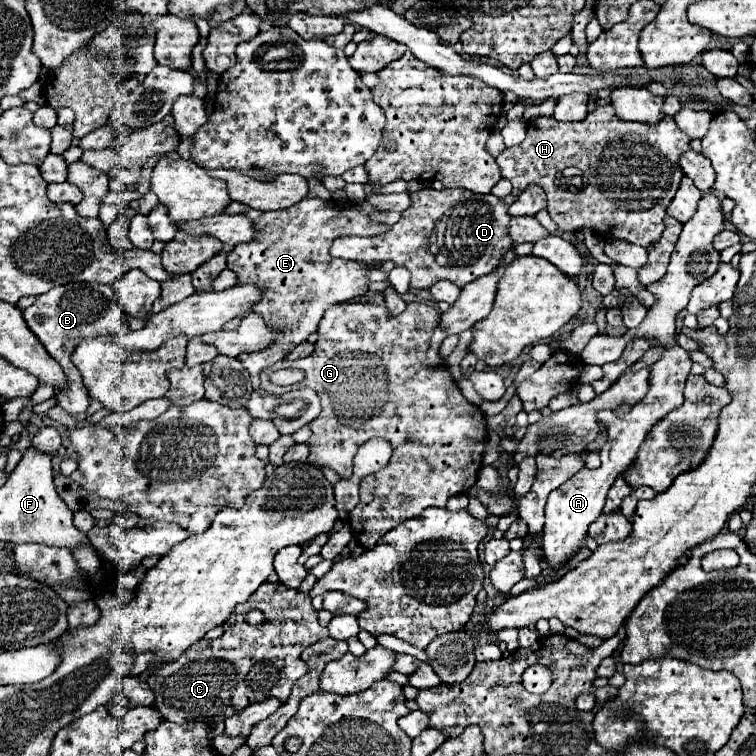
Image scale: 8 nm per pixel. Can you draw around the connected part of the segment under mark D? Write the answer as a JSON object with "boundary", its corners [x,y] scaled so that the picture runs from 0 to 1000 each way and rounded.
{"boundary":[[[558,249],[542,259],[545,272],[532,280],[529,294],[524,294],[513,310],[495,315],[452,312],[439,323],[437,336],[442,341],[481,347],[489,354],[503,352],[508,344],[519,344],[524,352],[534,352],[545,360],[542,381],[566,384],[582,370],[593,370],[606,381],[614,381],[616,376],[651,362],[667,336],[677,328],[677,315],[672,310],[672,272],[683,259],[675,257],[669,262],[656,262],[653,257],[627,257],[614,249],[585,254]]]}

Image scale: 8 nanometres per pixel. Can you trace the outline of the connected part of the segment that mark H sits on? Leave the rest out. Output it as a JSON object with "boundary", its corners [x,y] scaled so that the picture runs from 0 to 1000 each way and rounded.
{"boundary":[[[804,138],[804,140],[788,140],[788,146],[783,146],[772,161],[738,161],[725,153],[698,159],[698,177],[693,188],[669,196],[656,209],[656,214],[661,220],[664,235],[675,238],[680,249],[696,251],[701,243],[712,243],[722,257],[730,254],[730,249],[733,254],[738,254],[738,249],[733,246],[735,233],[730,233],[730,225],[746,225],[751,220],[767,222],[778,243],[767,249],[767,254],[749,251],[746,259],[738,259],[725,267],[725,283],[738,296],[738,302],[743,307],[762,307],[778,302],[788,312],[802,312],[796,315],[802,320],[825,317],[857,328],[868,323],[876,312],[881,275],[889,267],[905,233],[899,222],[899,206],[910,198],[913,198],[913,183],[894,167],[892,156],[881,153],[868,167],[847,161],[825,161],[820,156],[812,156],[812,143]]]}

